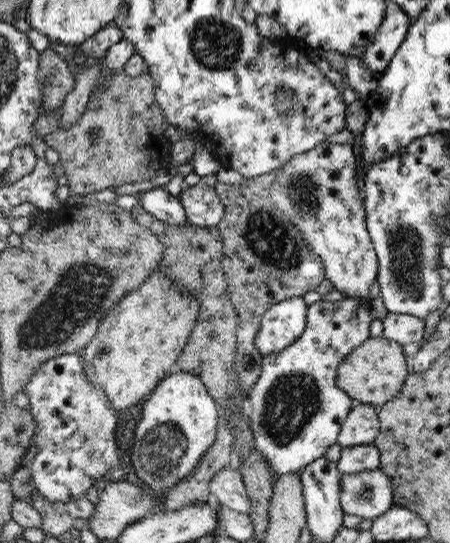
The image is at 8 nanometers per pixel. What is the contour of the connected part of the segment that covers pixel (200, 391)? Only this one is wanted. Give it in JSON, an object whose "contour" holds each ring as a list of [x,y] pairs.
{"contour":[[[173,371],[143,403],[143,418],[137,423],[130,463],[144,486],[164,498],[177,483],[197,469],[218,432],[218,409],[200,377],[191,372]]]}

